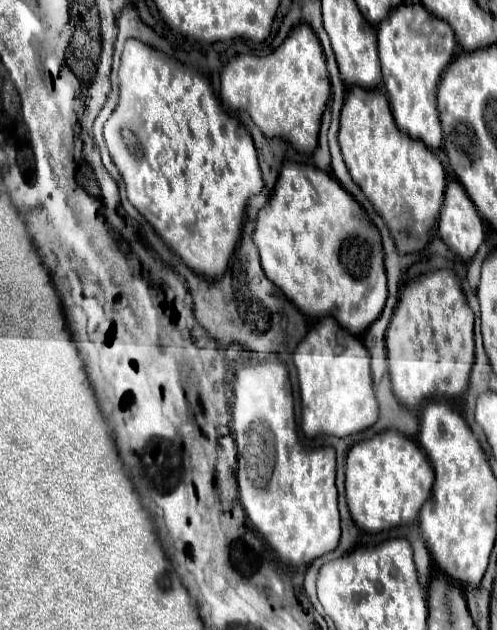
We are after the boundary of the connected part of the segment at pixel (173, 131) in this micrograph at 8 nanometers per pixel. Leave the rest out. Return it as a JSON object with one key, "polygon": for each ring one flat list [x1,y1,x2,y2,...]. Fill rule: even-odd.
{"polygon":[[127,40,125,42,125,50,123,50,123,56,121,56,121,68,119,68,119,90,121,90,121,96,119,96,119,104,117,108,113,110,113,114,109,116,109,120,105,122,105,142,107,142,107,148,109,148,109,154,115,162,115,166,119,168,123,180,125,180,125,188,127,188,127,196,129,196,129,202,139,210,139,214,143,218,149,220,149,224,157,230,157,234,175,250,177,256,183,258,183,262,197,274,203,274,203,276,221,276,229,264,229,258,239,242,239,236,241,236,241,226,243,226,243,214,245,214,245,204,251,196,259,194,261,192,261,170,259,170,259,162,257,162,257,152,255,152,255,146,253,146,253,140,251,136,247,134,245,126,229,116,215,92,213,92,213,86,209,82,209,78,205,74,199,74,197,70,193,68,187,68,183,62,151,48,149,44,141,42,141,40]]}

